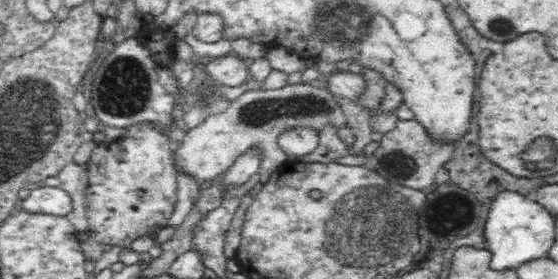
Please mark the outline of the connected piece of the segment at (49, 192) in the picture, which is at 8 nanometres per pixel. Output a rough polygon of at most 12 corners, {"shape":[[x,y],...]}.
{"shape":[[38,187],[19,206],[67,214],[71,194],[61,187]]}

